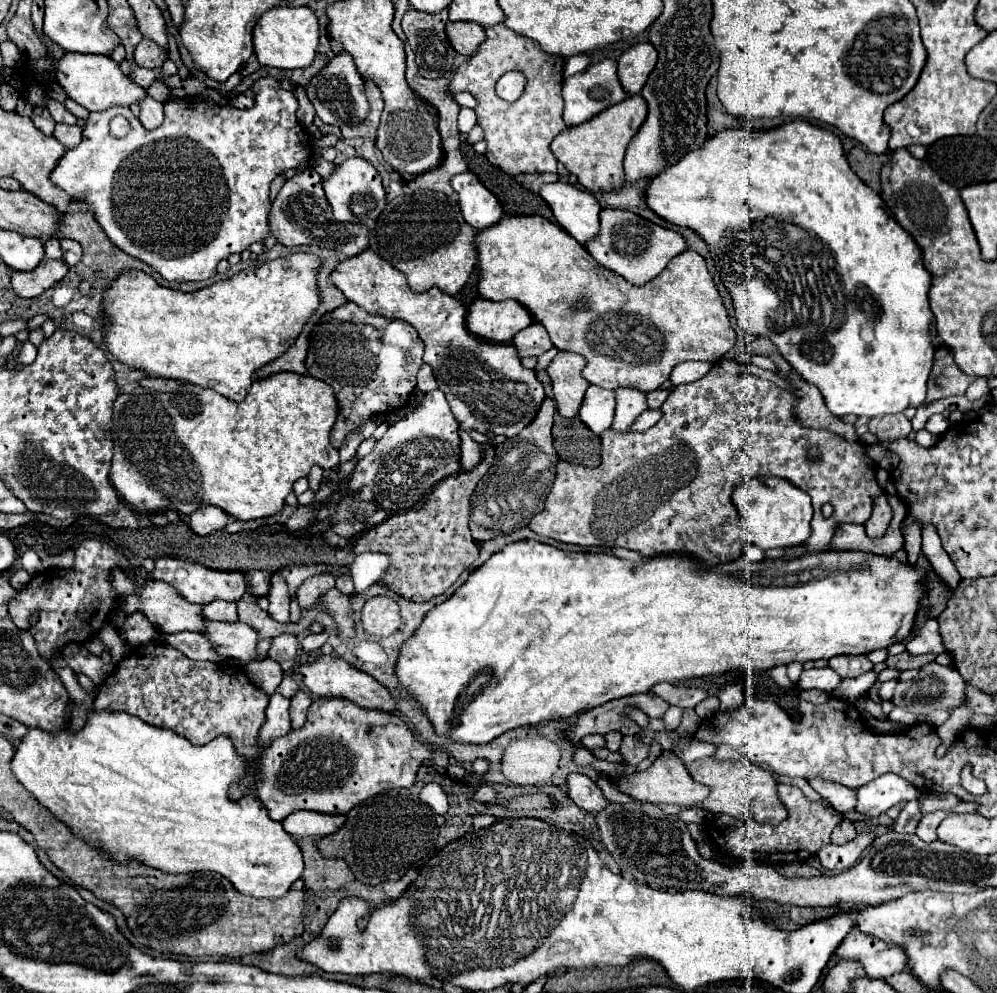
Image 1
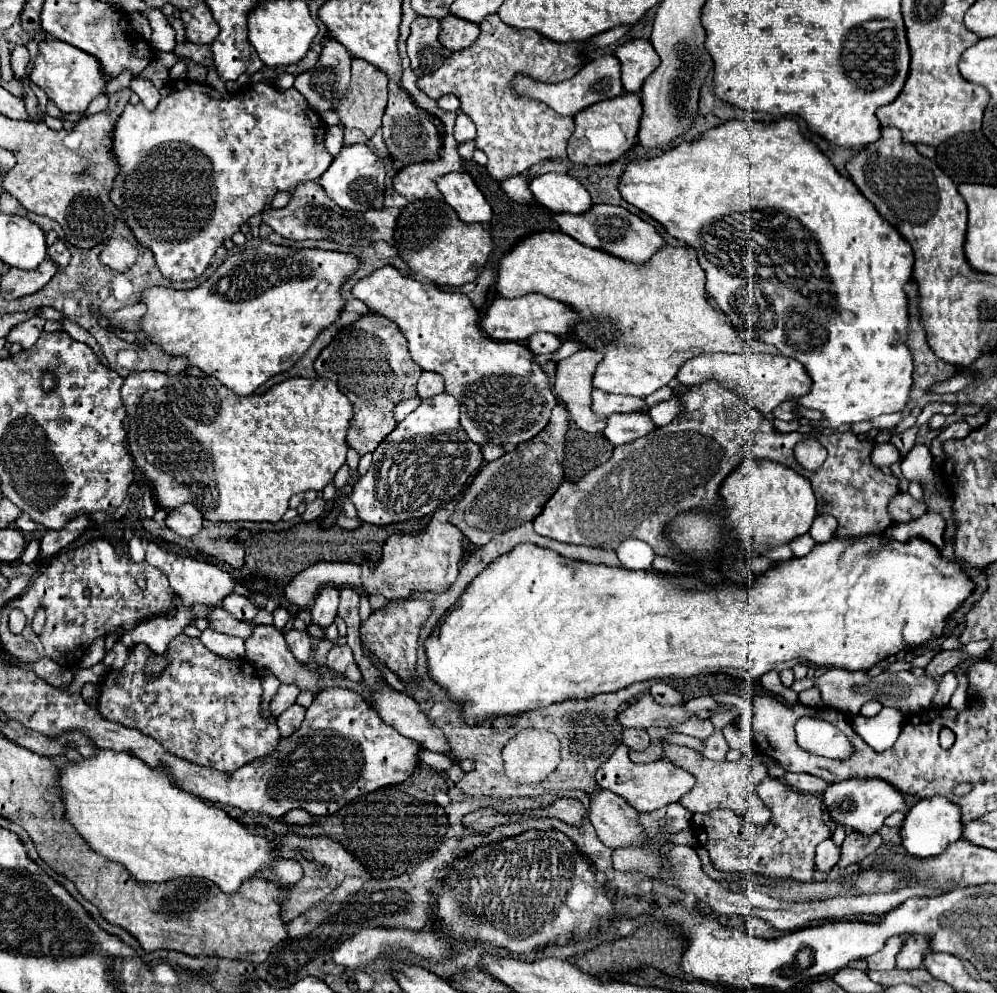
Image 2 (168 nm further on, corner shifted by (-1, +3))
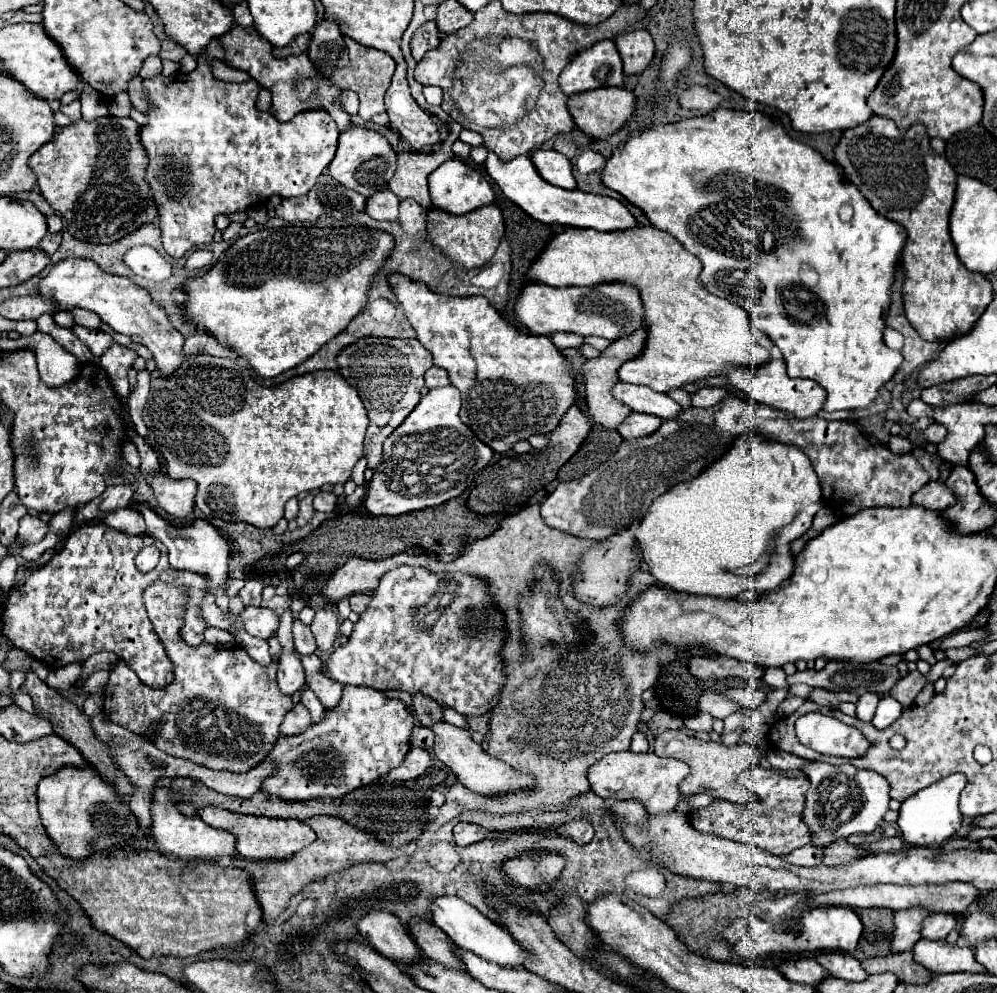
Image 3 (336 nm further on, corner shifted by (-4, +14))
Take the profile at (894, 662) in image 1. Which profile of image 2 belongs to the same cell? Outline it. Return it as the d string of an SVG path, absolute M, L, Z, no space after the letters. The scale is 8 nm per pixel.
M940 651L928 663L926 675L930 675L930 677L942 677L944 673L952 671L962 659L964 659L964 655L958 653L958 651Z

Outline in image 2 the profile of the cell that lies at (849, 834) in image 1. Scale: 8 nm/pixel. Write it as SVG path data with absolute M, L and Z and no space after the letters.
M850 831L842 843L842 861L837 863L828 873L826 881L833 881L842 875L842 872L848 865L860 863L864 857L868 857L870 853L874 853L882 843L882 837L878 833L874 835L860 835L856 831Z

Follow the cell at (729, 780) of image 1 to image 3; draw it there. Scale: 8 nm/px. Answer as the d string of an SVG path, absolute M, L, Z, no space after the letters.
M665 730L653 740L653 752L657 756L667 756L667 758L679 758L685 764L689 764L689 774L687 778L679 784L681 796L691 796L699 792L707 792L719 800L735 802L735 804L747 804L751 800L751 792L739 784L739 774L755 764L759 764L759 750L753 746L725 746L719 742L703 742L697 740L695 736L683 732L683 730Z

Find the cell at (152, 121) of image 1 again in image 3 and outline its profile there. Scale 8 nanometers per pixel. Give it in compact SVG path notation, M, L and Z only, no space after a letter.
M149 56L149 58L145 58L139 76L141 76L143 80L147 80L147 78L157 76L157 74L161 74L161 58L159 58L159 56Z

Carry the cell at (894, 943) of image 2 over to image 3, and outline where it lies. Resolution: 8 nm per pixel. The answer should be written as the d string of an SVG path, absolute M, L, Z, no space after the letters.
M911 906L905 910L895 912L895 934L891 940L893 952L897 950L911 950L915 942L921 938L921 922L931 912L923 906Z

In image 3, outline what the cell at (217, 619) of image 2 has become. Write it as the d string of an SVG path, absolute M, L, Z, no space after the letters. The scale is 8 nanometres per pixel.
M247 608L241 612L241 616L245 622L245 630L261 640L269 640L271 636L275 636L281 622L279 616L269 608Z

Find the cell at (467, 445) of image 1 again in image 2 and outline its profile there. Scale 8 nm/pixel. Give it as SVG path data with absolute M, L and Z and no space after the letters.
M480 445L480 451L482 451L482 457L484 457L484 461L494 461L494 459L498 459L502 453L504 453L504 449L502 447L498 447L498 445Z

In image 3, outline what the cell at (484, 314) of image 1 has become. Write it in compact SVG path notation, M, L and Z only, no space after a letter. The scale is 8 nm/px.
M601 282L595 286L549 288L547 284L529 284L515 302L515 316L531 334L551 336L555 332L573 332L581 336L601 336L619 340L631 336L643 324L643 302L639 290L627 282Z

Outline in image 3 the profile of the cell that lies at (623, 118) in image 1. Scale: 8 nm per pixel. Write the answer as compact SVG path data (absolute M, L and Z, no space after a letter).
M625 88L587 90L567 100L567 108L579 130L599 140L609 138L631 118L633 104L635 96Z

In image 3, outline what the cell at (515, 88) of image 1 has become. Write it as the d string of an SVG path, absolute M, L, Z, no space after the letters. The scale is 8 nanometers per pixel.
M599 40L577 54L559 76L561 90L569 94L603 86L623 86L623 64L613 40Z

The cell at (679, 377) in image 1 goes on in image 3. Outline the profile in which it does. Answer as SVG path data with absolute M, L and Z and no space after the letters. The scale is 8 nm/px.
M771 360L767 362L765 366L761 366L759 370L755 372L749 372L749 370L739 370L737 368L731 368L727 370L725 378L729 380L729 384L739 390L739 392L745 392L745 396L761 402L761 404L767 404L767 406L773 406L777 410L783 410L783 412L791 412L799 418L809 418L813 414L817 414L825 402L825 390L813 386L813 382L801 382L801 380L793 380L785 374L785 362L783 360Z

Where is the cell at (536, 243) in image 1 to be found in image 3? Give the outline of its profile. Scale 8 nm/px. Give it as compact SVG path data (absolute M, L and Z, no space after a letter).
M637 226L629 230L615 232L597 232L597 230L581 230L567 228L561 234L553 236L541 256L529 270L529 278L535 282L563 288L563 286L593 286L599 282L629 282L637 286L645 306L645 326L649 326L649 338L645 346L645 354L637 360L629 360L619 370L619 380L629 384L643 384L653 388L655 392L671 392L683 388L685 384L695 384L705 378L723 376L725 370L731 368L749 368L759 370L763 364L771 360L769 350L759 346L753 336L753 324L749 322L745 310L731 304L729 300L717 298L709 294L699 282L701 262L697 256L687 252L671 234L651 226Z

